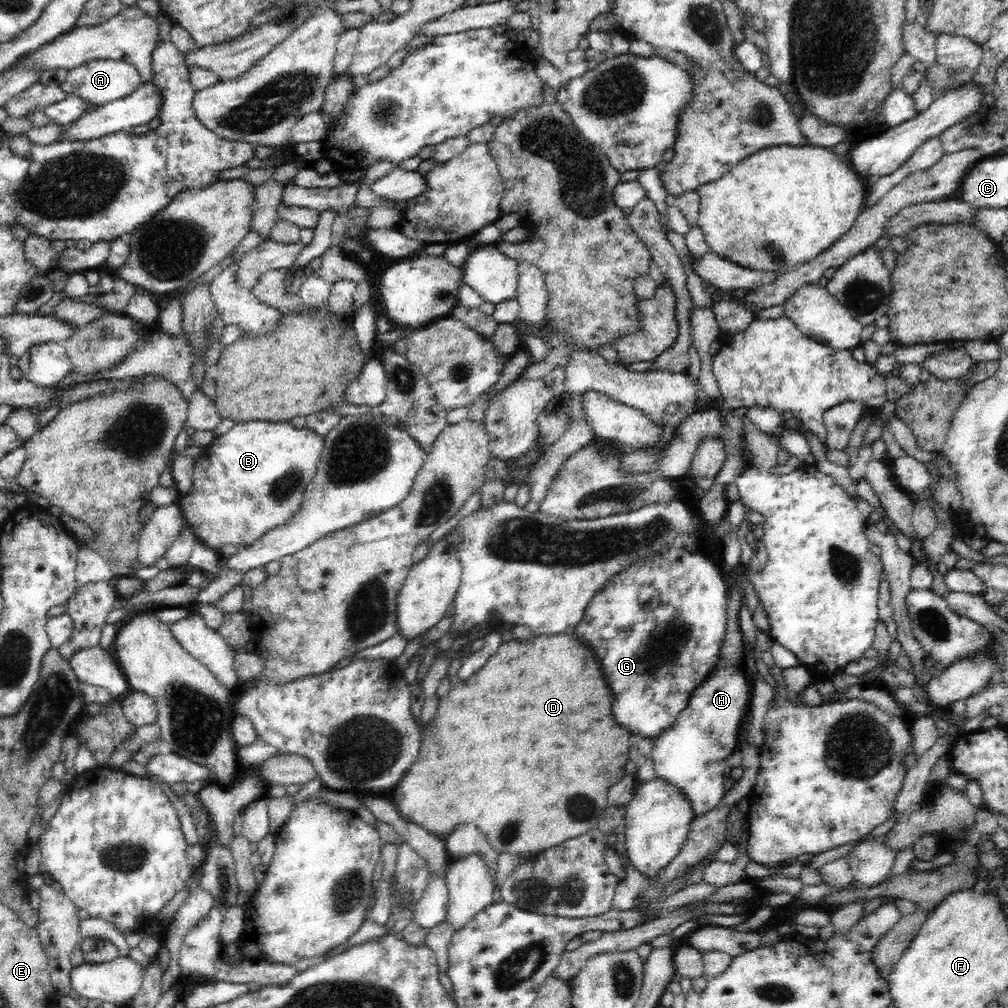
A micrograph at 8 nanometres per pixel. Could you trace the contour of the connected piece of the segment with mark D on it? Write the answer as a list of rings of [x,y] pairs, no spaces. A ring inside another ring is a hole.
[[[571,632],[555,635],[532,635],[530,639],[518,641],[515,638],[503,642],[498,650],[495,650],[470,680],[457,680],[453,683],[450,692],[440,698],[437,713],[432,722],[424,730],[422,748],[418,760],[412,764],[412,768],[406,772],[406,776],[396,784],[392,792],[393,804],[398,808],[402,817],[409,822],[418,824],[434,836],[445,839],[455,826],[462,822],[474,822],[476,828],[488,840],[488,843],[500,854],[510,853],[521,856],[521,862],[533,860],[534,856],[542,853],[548,848],[563,844],[566,840],[582,836],[591,828],[598,825],[602,812],[609,805],[607,804],[608,788],[616,784],[624,776],[624,766],[628,762],[628,750],[630,750],[630,732],[616,724],[612,716],[612,694],[608,688],[608,682],[602,674],[600,662],[588,662],[588,656],[592,656],[592,650],[580,642]],[[588,680],[588,686],[582,682]]]

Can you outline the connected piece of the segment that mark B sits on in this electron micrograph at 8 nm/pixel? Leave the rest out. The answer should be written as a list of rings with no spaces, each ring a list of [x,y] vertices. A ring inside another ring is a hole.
[[[248,421],[236,423],[226,433],[216,436],[195,460],[190,490],[178,500],[185,522],[191,526],[197,540],[218,554],[222,546],[250,546],[272,528],[284,526],[300,508],[303,491],[310,486],[319,468],[324,448],[324,436],[307,425],[296,428],[289,421]]]

